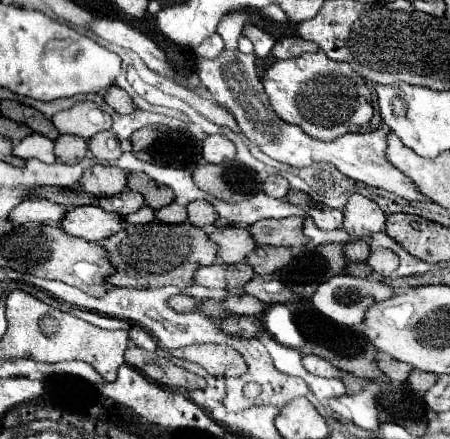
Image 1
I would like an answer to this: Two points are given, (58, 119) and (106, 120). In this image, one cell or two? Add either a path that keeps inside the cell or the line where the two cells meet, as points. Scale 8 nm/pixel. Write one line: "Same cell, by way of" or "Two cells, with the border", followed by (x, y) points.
Same cell, by way of (98, 128)

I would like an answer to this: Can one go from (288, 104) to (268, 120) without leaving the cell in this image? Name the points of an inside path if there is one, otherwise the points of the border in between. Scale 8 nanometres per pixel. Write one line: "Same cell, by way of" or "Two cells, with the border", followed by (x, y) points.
Two cells, with the border (262, 79), (269, 102), (275, 114), (281, 120), (297, 125), (309, 136), (321, 140), (331, 141), (339, 136), (343, 136), (343, 134), (347, 134)

